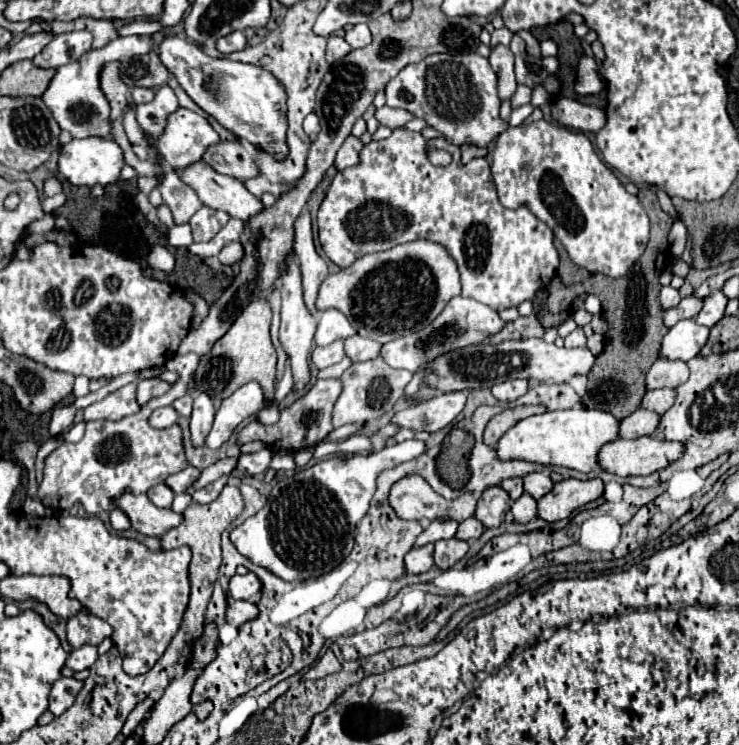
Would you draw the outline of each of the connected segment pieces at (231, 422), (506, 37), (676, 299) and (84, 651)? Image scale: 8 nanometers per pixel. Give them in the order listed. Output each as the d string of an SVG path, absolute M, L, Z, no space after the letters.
M246 383L240 389L236 389L218 407L212 431L206 437L206 447L218 449L222 443L228 441L228 437L244 419L256 415L262 407L264 407L264 395L258 383Z
M502 27L502 29L496 29L496 31L492 33L492 43L490 43L490 47L510 45L510 41L512 41L512 31L506 29L506 27Z
M670 285L668 287L662 287L660 291L660 303L664 309L670 309L670 307L676 307L680 303L680 295L676 289L672 289Z
M82 645L78 649L72 649L72 653L68 655L66 667L70 667L72 671L84 671L90 669L98 659L98 651L92 645Z

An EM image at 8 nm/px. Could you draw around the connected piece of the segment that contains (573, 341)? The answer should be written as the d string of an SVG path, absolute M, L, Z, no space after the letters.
M578 327L578 329L574 329L574 331L564 339L564 343L566 343L566 347L584 347L584 345L586 345L586 335L584 335L584 331Z

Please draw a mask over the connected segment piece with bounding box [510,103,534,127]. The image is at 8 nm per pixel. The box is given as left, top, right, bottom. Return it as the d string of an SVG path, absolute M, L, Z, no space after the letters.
M528 103L528 105L522 105L522 107L518 107L518 109L514 109L512 115L510 115L510 125L512 125L512 127L520 125L532 111L534 111L534 107L532 107L530 103Z

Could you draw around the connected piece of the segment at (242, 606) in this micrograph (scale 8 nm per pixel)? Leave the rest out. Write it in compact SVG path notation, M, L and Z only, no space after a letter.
M230 601L226 609L226 623L240 627L244 621L250 621L258 615L258 607L250 601Z

